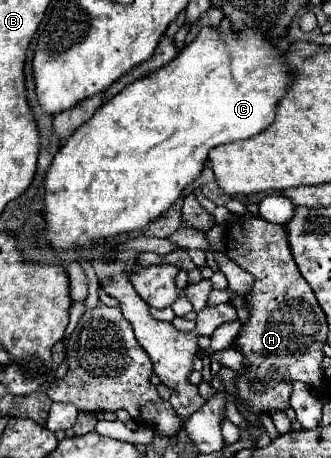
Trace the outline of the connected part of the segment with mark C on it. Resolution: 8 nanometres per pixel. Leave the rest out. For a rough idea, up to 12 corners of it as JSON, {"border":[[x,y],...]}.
{"border":[[203,30],[45,174],[55,252],[155,222],[211,148],[273,122],[291,70]]}

